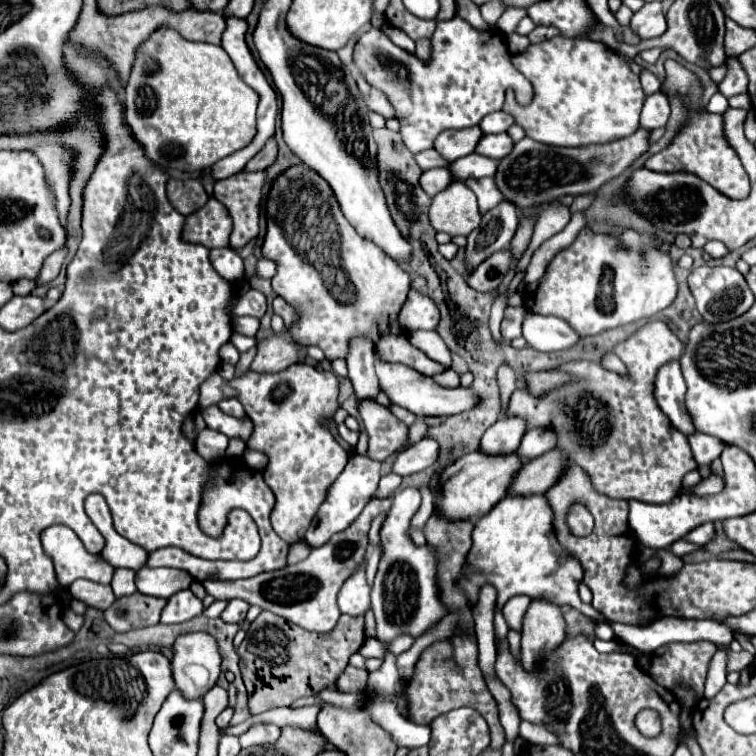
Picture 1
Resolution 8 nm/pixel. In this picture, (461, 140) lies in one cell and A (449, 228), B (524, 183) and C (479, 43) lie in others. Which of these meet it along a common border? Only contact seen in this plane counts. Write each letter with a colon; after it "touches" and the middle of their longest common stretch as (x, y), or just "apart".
A: apart
B: apart
C: touches (452, 128)

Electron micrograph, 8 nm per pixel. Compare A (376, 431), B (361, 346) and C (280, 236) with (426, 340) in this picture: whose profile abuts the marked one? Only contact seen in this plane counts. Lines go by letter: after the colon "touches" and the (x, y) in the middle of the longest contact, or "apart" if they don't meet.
A: apart
B: apart
C: touches (424, 352)

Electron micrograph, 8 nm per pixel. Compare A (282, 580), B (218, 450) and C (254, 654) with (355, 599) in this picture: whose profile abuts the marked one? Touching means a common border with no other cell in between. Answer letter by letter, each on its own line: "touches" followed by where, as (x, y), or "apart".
A: touches (343, 583)
B: apart
C: touches (352, 616)

